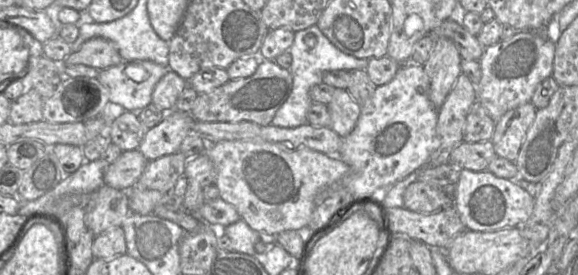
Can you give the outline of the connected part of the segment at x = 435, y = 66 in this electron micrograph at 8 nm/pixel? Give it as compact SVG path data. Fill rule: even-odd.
M435 38L430 56L423 67L429 79L429 98L437 110L462 73L461 63L462 58L452 40Z

